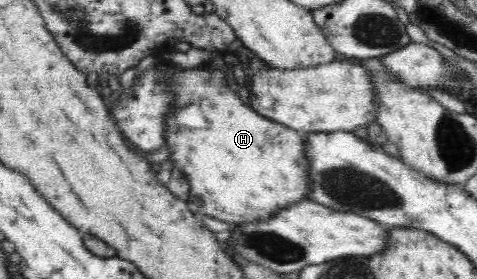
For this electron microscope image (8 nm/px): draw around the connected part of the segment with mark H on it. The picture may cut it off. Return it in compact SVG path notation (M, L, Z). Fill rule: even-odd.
M209 62L206 64L195 66L190 70L183 71L181 73L181 77L179 77L179 87L178 87L178 95L177 102L174 103L174 106L170 107L170 113L166 115L166 143L167 149L170 151L169 158L174 165L174 169L179 169L186 175L186 178L189 179L190 182L190 195L189 200L186 202L189 205L189 209L193 211L193 213L199 213L197 215L197 219L204 215L209 215L209 217L214 217L215 219L220 219L221 221L226 221L231 224L240 224L247 222L256 222L259 220L264 220L269 216L272 216L275 212L278 212L280 209L291 205L292 203L297 203L297 201L301 201L301 199L307 199L307 193L309 193L309 178L308 178L308 167L306 160L306 155L303 156L304 149L304 141L305 133L301 133L299 131L295 131L295 129L291 129L286 125L283 125L281 122L277 123L269 119L267 116L261 115L259 112L251 109L250 106L247 106L243 101L239 98L238 93L233 91L231 87L227 84L227 79L225 78L225 70L211 70L209 68ZM191 105L199 105L199 109L201 109L204 114L207 123L209 123L208 129L187 129L187 127L178 127L174 124L174 116L181 110L187 109L187 107L191 107Z

